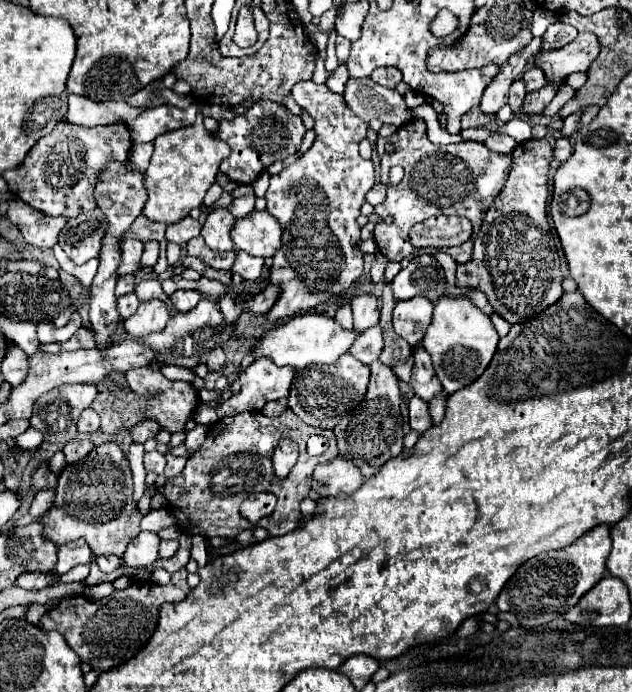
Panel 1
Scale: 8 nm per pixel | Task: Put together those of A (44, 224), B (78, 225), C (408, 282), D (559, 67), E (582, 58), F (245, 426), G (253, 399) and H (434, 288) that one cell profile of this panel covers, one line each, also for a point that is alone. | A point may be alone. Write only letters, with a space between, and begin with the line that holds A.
A
B
C H
D E
F
G

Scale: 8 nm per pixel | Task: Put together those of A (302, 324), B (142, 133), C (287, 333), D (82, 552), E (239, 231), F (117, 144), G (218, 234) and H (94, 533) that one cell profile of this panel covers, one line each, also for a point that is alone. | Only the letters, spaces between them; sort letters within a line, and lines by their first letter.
A C
B
D
E
F
G
H

